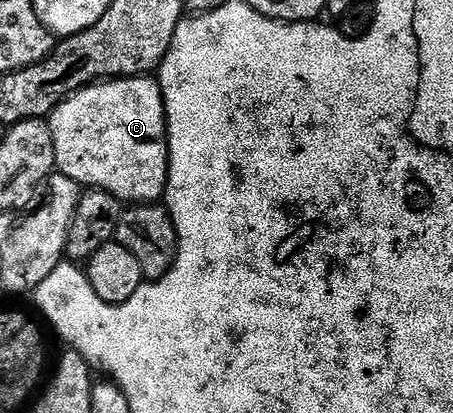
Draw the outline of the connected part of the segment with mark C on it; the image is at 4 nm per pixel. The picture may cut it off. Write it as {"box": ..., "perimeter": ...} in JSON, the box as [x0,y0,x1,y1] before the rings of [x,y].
{"box":[47,75,168,203],"perimeter":[[[137,75],[134,77],[121,77],[101,81],[95,85],[87,85],[63,101],[62,104],[53,109],[47,118],[47,123],[52,128],[54,135],[54,155],[56,156],[56,169],[64,173],[70,179],[74,179],[81,187],[93,189],[104,189],[120,198],[124,203],[156,203],[165,196],[168,187],[168,120],[164,110],[164,96],[160,90],[159,80],[152,75]]]}

